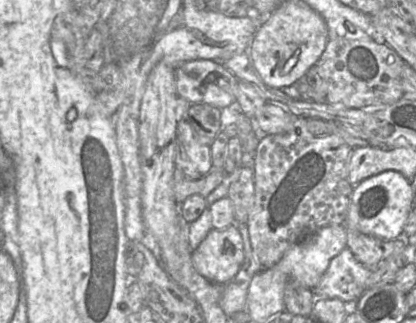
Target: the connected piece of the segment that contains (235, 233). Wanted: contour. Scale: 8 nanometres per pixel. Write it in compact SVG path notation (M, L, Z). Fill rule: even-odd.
M238 226L212 229L192 253L196 271L211 282L233 281L244 261L244 243Z

